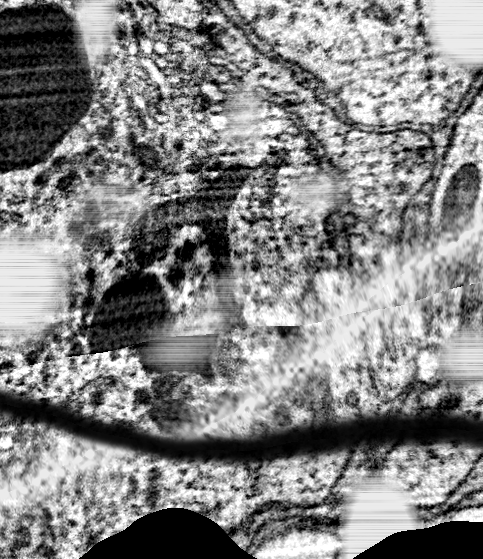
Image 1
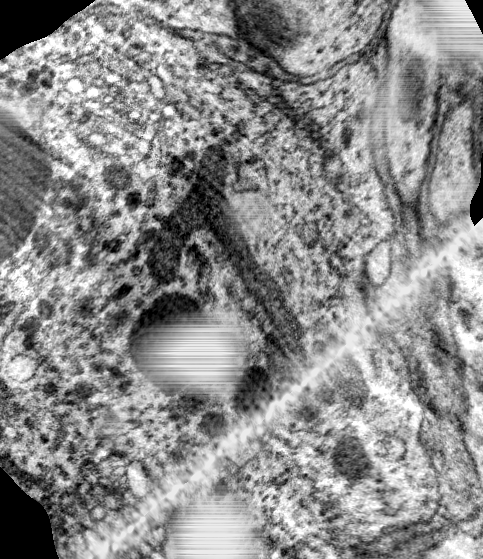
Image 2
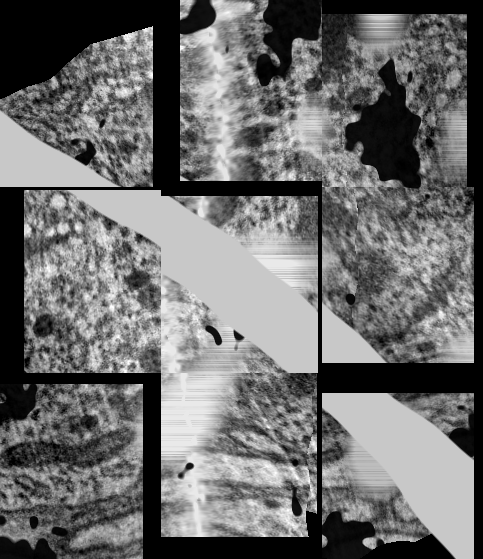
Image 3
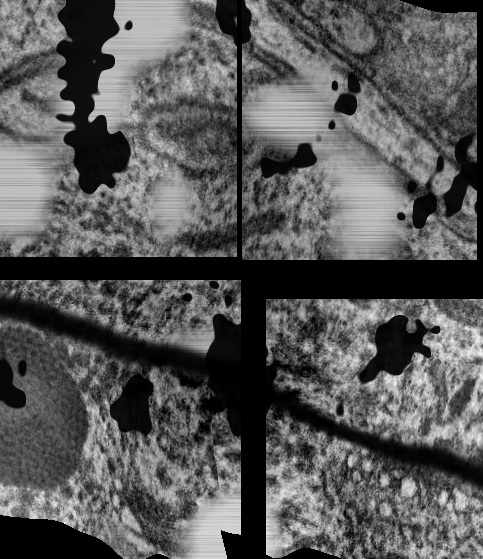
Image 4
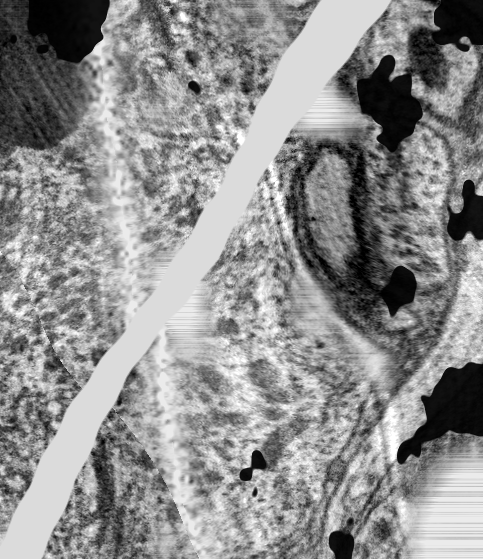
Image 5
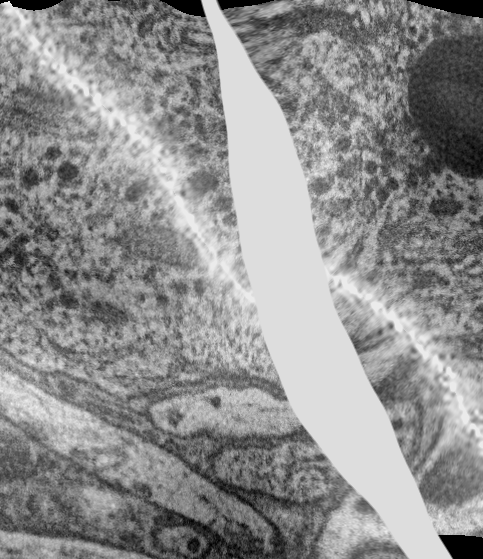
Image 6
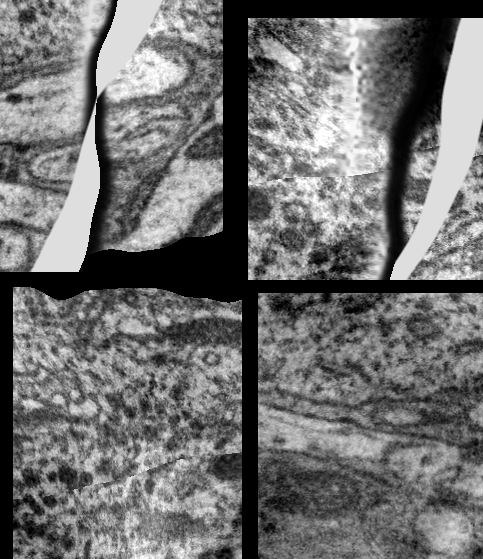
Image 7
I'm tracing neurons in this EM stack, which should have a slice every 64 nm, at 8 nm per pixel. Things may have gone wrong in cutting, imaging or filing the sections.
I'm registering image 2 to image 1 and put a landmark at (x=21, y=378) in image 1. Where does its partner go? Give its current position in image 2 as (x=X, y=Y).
(x=45, y=448)

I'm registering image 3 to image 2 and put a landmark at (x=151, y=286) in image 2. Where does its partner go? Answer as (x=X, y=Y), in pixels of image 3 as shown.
(x=281, y=151)

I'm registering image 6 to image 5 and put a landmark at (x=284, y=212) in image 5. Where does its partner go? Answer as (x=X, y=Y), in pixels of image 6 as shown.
(x=238, y=372)

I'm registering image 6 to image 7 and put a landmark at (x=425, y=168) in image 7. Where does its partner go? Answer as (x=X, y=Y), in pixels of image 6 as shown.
(x=464, y=188)

